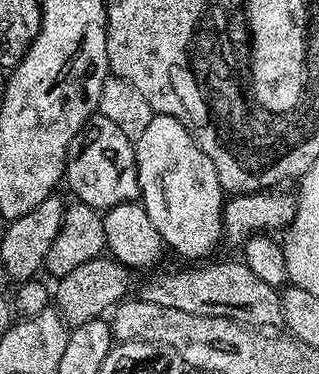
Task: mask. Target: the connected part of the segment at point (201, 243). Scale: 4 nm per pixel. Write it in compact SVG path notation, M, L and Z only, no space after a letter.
M156 114L133 145L140 182L140 203L144 210L148 210L152 226L160 230L163 245L183 256L186 262L198 262L209 257L206 255L217 246L218 240L220 244L223 239L224 207L224 193L216 166L212 166L212 158L200 150L185 124L171 116Z

